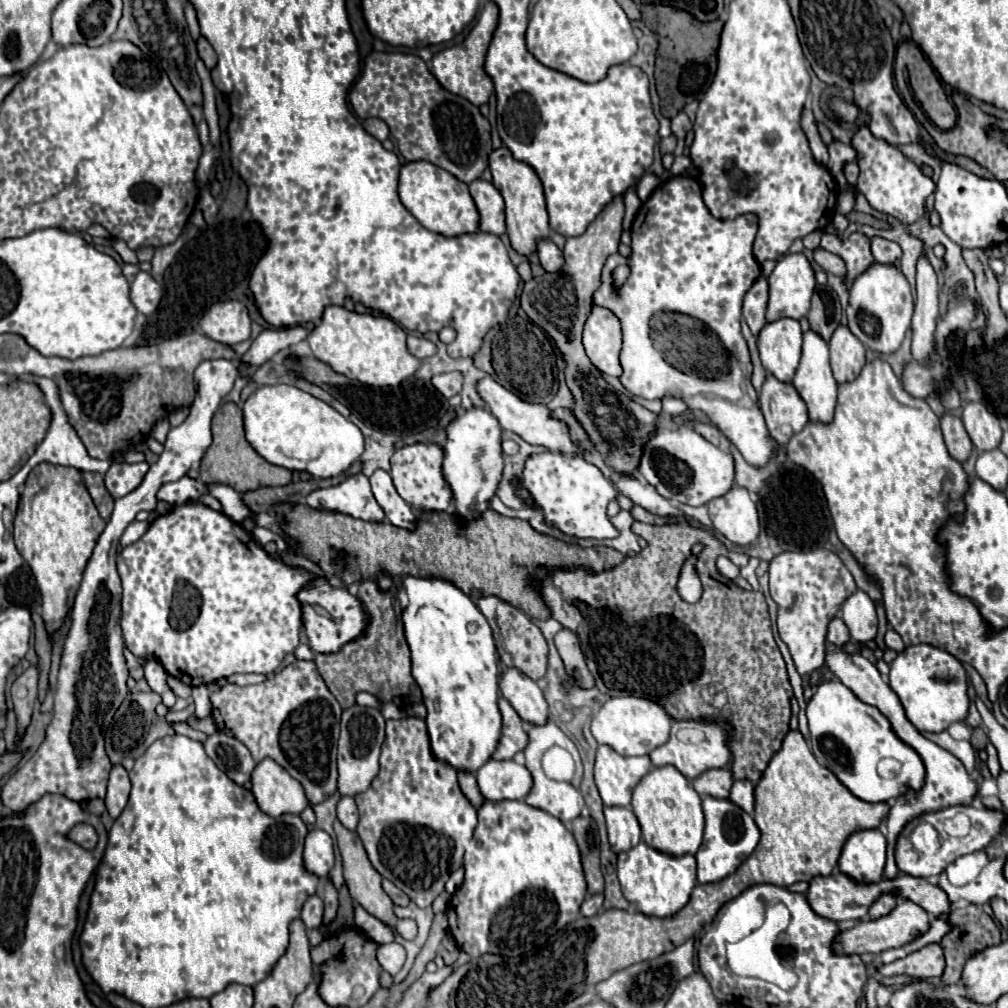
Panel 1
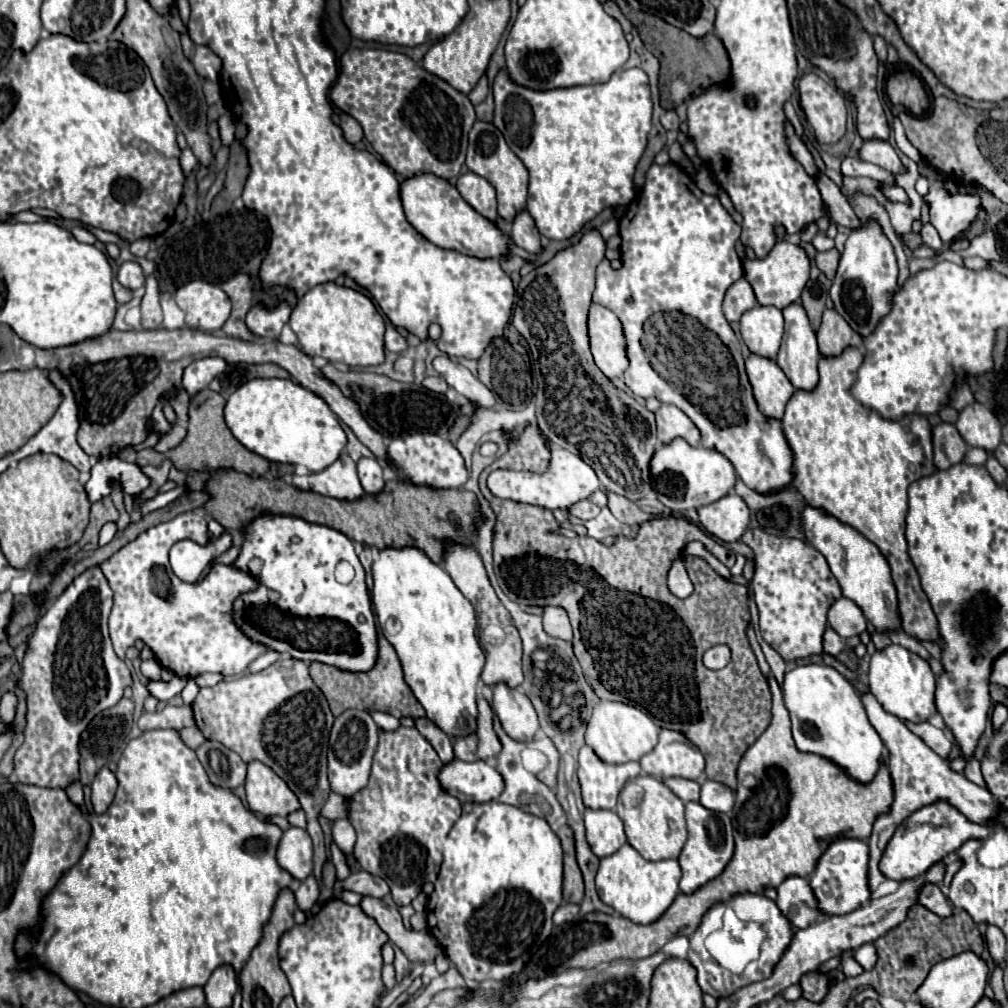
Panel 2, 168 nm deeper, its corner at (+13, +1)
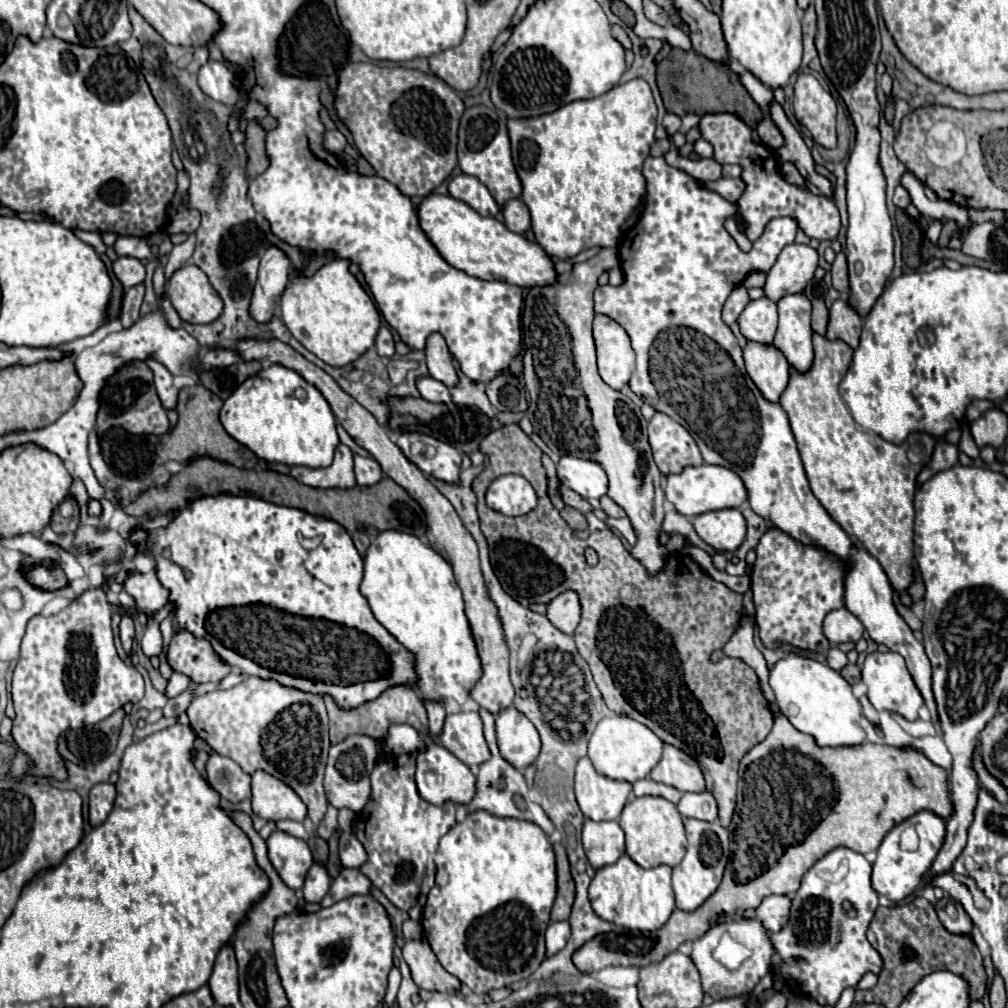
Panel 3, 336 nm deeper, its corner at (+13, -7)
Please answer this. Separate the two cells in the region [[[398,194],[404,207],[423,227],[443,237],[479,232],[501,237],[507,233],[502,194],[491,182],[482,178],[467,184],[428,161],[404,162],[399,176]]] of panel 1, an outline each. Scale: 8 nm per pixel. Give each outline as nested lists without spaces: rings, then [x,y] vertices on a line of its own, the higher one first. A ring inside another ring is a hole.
[[[428,161],[404,162],[401,166],[398,194],[404,207],[428,231],[443,237],[480,232],[480,215],[469,192],[469,184],[459,181],[445,169]]]
[[[478,178],[469,183],[469,192],[480,215],[480,232],[498,237],[506,234],[505,202],[500,191],[491,182]]]

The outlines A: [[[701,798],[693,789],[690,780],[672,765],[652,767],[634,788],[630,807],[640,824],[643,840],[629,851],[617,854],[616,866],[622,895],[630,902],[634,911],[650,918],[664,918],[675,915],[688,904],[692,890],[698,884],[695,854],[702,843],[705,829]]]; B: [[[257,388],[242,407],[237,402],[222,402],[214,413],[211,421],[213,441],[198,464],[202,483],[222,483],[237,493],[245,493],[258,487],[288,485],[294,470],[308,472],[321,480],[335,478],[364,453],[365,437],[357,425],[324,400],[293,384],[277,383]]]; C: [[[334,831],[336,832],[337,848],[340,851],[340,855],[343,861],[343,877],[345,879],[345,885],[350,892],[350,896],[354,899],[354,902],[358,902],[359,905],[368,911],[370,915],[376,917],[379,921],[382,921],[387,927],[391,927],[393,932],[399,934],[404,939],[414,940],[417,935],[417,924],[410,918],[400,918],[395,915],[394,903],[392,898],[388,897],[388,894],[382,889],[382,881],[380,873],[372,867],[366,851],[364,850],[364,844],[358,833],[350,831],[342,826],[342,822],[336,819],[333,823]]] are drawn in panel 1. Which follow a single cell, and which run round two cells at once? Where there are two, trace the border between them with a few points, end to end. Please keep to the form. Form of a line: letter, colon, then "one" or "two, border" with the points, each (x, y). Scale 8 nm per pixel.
A: two, border (643, 839), (653, 848), (672, 856), (679, 856), (681, 854), (691, 854), (694, 856)
B: two, border (241, 407), (243, 431), (249, 444), (269, 462), (283, 466), (291, 472)
C: one

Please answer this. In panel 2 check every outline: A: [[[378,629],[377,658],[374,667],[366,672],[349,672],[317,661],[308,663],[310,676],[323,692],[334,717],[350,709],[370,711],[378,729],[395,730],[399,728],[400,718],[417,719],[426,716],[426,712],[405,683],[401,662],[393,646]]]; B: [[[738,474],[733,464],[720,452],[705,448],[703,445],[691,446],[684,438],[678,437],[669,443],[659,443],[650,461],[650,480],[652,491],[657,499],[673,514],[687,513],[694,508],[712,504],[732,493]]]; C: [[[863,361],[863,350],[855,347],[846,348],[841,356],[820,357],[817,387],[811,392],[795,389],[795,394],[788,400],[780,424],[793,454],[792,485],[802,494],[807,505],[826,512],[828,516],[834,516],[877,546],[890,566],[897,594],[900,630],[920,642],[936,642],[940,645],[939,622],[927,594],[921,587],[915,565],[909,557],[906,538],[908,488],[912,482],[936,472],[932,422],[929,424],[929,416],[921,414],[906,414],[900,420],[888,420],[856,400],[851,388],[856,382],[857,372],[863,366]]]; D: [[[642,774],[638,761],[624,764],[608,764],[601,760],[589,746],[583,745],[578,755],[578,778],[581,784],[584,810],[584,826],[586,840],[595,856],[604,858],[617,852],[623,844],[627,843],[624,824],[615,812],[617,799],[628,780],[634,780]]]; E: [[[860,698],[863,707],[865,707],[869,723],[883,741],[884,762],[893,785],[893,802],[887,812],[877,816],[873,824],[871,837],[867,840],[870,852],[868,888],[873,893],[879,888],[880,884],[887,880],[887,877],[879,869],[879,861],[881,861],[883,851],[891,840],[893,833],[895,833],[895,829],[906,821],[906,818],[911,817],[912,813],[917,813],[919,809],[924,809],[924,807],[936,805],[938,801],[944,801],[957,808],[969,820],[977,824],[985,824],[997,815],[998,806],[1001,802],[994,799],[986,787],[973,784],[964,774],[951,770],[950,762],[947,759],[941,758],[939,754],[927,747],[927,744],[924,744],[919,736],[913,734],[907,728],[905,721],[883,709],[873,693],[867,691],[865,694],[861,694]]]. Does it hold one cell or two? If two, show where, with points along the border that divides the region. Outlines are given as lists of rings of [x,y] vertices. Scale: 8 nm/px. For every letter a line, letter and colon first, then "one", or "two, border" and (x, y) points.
A: two, border (370, 711), (378, 710), (390, 713), (399, 719)
B: one
C: one
D: two, border (586, 808), (600, 808), (614, 809)
E: one

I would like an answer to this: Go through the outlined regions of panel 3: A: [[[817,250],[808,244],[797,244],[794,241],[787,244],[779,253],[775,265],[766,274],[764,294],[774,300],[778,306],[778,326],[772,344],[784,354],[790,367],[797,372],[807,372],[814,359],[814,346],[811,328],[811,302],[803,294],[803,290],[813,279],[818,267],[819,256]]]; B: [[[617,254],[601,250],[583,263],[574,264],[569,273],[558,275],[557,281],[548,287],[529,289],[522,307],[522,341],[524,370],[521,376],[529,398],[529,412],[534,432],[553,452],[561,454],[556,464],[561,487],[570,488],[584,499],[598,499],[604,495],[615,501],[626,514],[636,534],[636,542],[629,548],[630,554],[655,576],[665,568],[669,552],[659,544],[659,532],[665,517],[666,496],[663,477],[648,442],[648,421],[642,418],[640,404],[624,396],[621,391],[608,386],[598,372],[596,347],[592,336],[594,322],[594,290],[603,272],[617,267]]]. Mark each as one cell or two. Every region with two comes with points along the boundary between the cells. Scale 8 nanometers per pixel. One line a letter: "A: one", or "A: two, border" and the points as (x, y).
A: two, border (802, 293), (798, 291), (784, 295), (775, 302)
B: two, border (562, 457), (567, 454), (598, 462), (607, 476), (606, 494)

